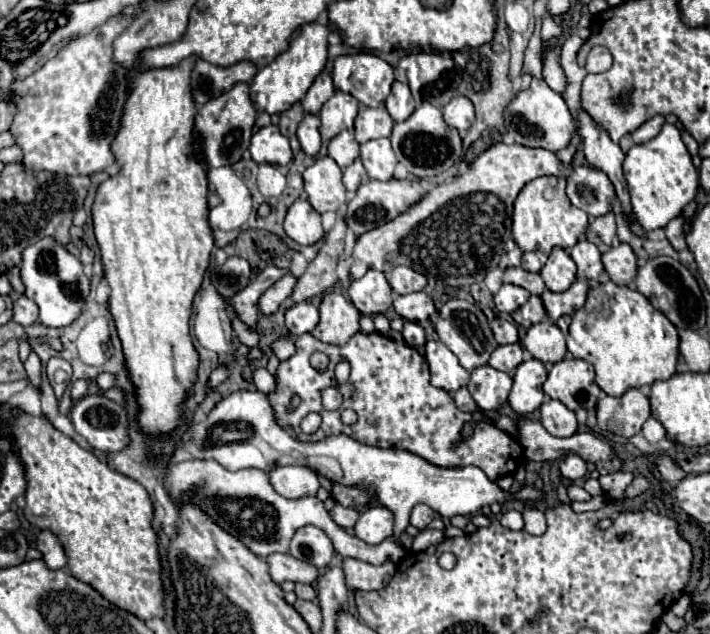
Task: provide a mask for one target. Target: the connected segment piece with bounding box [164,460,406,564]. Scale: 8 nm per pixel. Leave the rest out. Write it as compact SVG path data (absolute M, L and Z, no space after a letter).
M188 460L188 462L174 462L168 466L166 476L164 476L164 488L168 494L178 500L182 492L194 488L194 502L226 532L242 540L256 556L266 558L272 552L288 552L290 540L294 532L302 526L314 524L322 528L334 542L334 548L342 556L352 556L370 564L382 564L386 560L392 560L398 564L406 550L394 536L386 538L384 542L370 546L360 542L356 536L350 536L344 528L336 526L334 520L330 518L328 510L318 498L298 498L298 500L288 500L276 494L272 484L268 482L268 474L258 470L258 468L246 468L238 472L226 470L222 464L214 460Z

